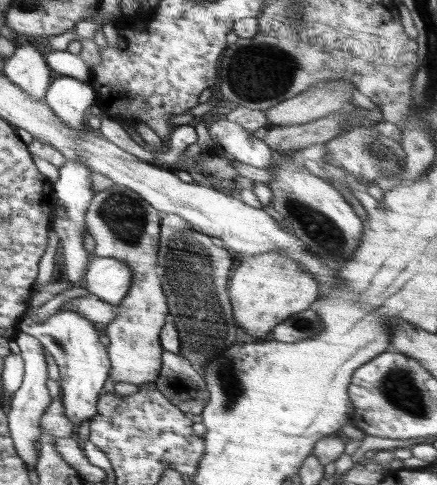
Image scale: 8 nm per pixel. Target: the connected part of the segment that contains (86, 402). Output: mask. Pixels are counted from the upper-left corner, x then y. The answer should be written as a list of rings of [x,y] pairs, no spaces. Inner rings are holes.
[[[69,302],[42,323],[35,323],[29,316],[24,316],[20,331],[41,341],[43,348],[57,363],[60,370],[60,396],[69,421],[79,427],[95,417],[97,402],[111,370],[108,348],[99,341],[95,323],[81,315]]]

